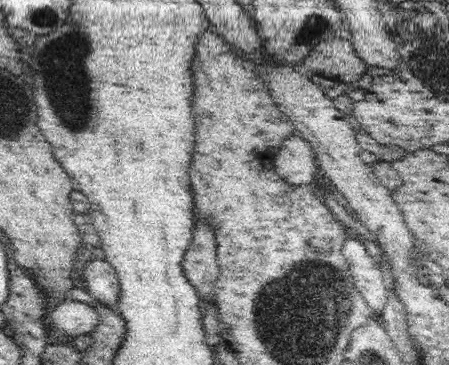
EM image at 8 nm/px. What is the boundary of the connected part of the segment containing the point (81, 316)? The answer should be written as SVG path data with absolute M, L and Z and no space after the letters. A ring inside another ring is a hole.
M69 300L57 307L53 313L57 325L67 332L67 335L77 337L92 331L101 323L99 308L89 303Z

